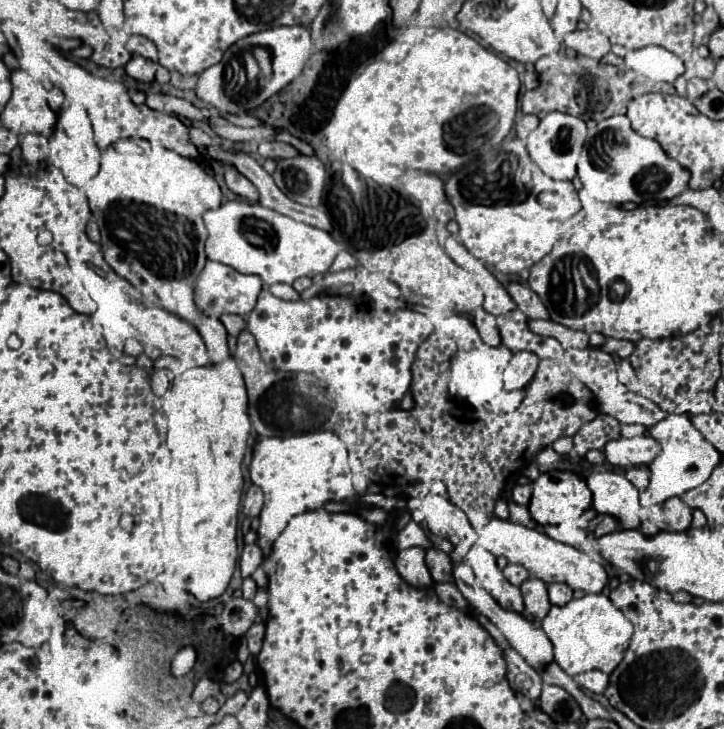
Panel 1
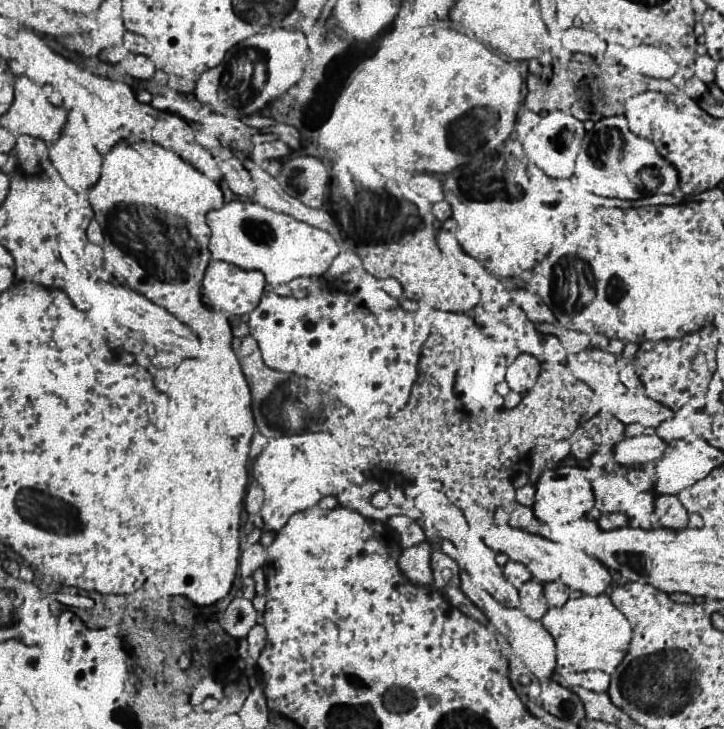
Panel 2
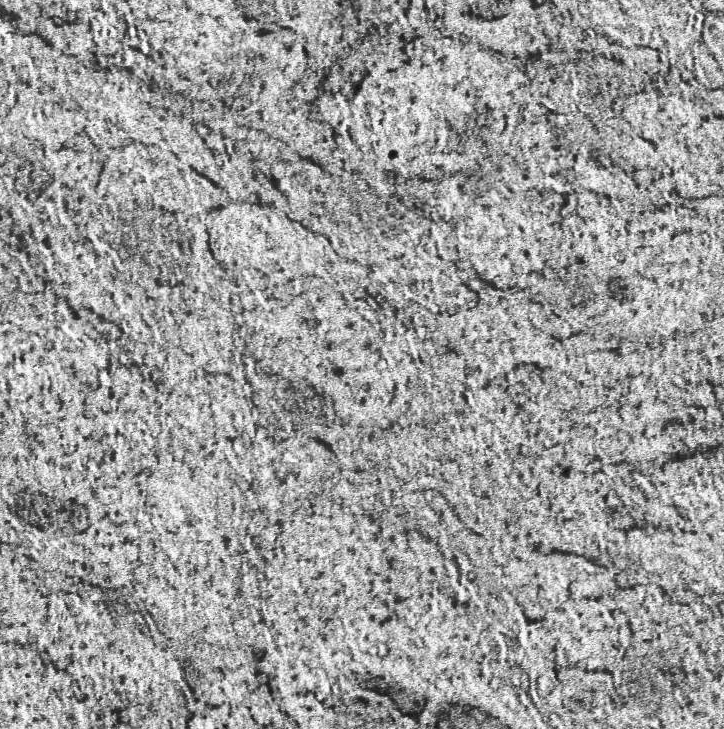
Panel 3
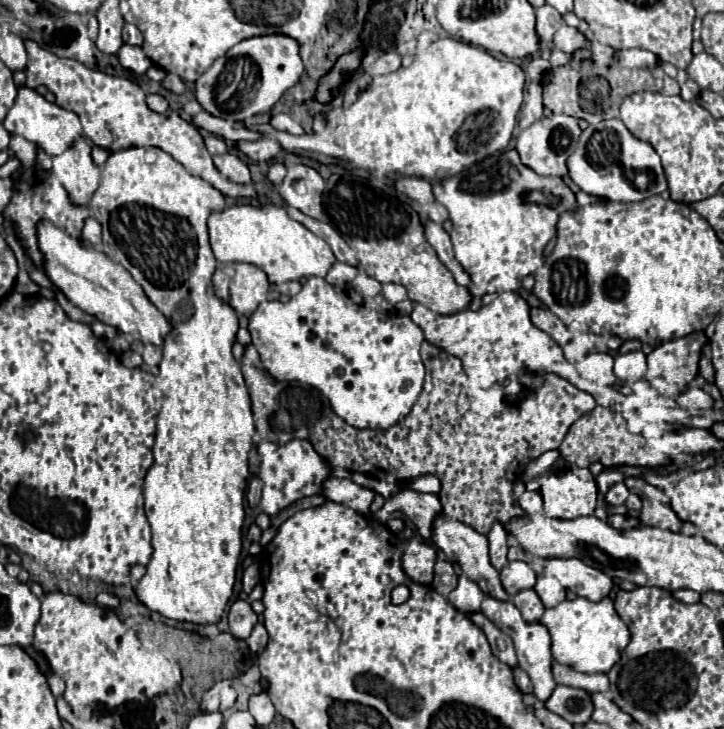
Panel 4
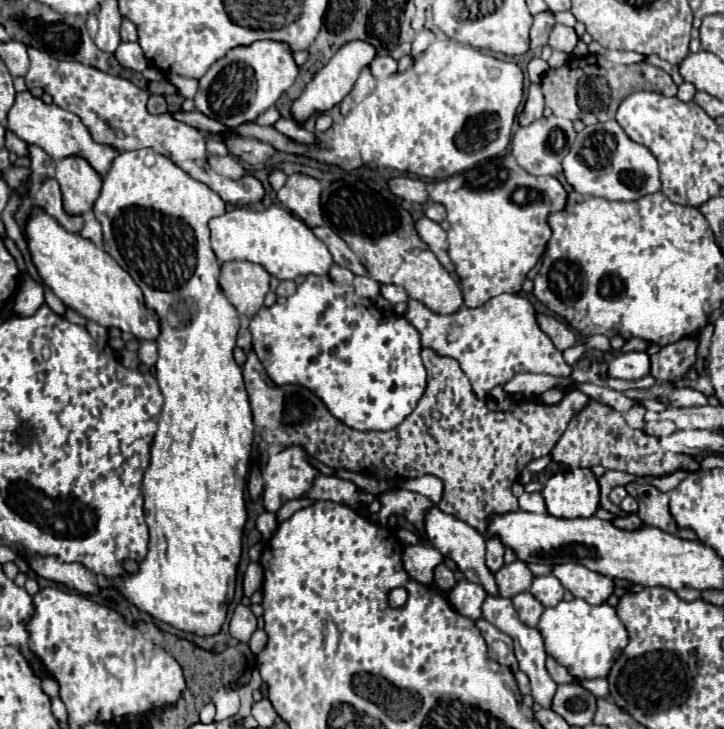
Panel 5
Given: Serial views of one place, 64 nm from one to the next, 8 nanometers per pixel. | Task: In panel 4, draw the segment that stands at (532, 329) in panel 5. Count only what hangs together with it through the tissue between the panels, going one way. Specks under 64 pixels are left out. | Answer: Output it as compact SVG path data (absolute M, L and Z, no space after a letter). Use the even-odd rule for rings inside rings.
M502 292L494 302L482 306L480 310L464 310L450 316L434 314L426 306L414 304L410 318L422 328L432 346L458 356L468 376L488 376L488 380L482 380L482 386L504 382L506 378L514 378L526 370L536 374L556 372L564 378L574 372L574 366L562 354L562 346L530 322L528 304L516 292Z

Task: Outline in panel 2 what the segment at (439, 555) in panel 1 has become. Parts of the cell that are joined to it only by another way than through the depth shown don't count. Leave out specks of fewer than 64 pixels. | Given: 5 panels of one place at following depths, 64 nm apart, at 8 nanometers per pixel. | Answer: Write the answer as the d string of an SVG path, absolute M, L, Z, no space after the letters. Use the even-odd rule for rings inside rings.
M432 550L430 568L434 572L434 580L436 580L438 588L442 588L442 586L456 586L458 584L458 570L460 568L458 568L456 560L446 556L444 552Z

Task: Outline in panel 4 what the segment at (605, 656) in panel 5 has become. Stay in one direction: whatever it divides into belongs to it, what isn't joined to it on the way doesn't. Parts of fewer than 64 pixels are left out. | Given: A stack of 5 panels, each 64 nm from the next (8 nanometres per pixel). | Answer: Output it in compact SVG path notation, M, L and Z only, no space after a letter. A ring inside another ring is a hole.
M586 598L564 600L558 606L544 610L540 622L552 636L554 660L570 666L576 672L608 674L630 642L630 632L616 614L610 598L602 598L600 602L590 602Z

